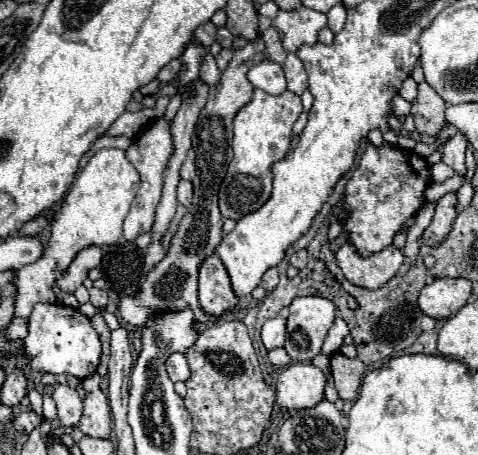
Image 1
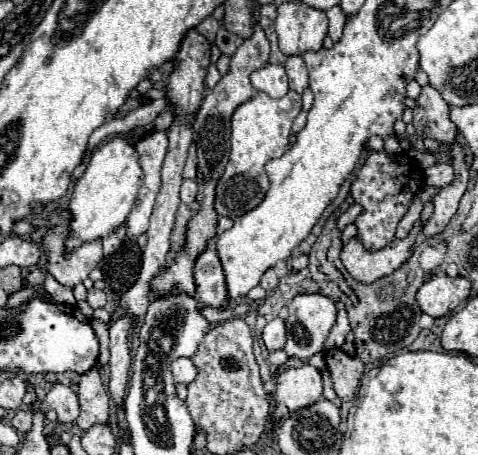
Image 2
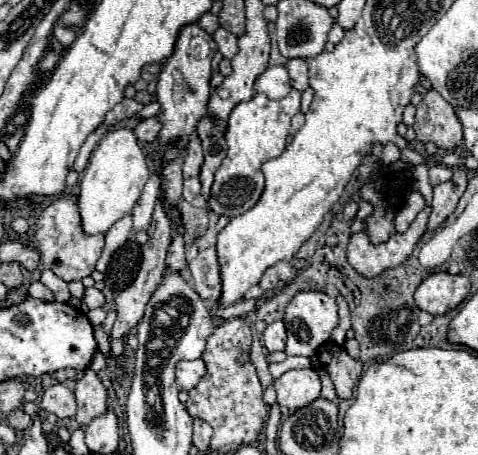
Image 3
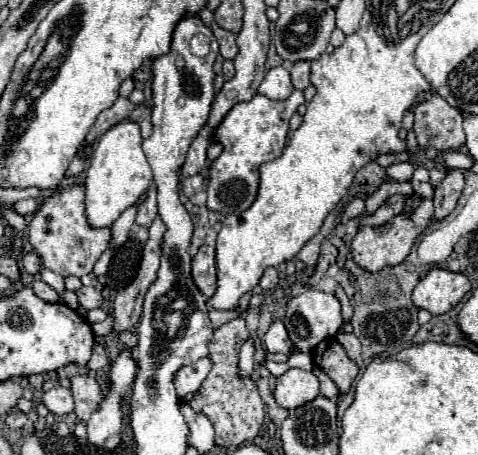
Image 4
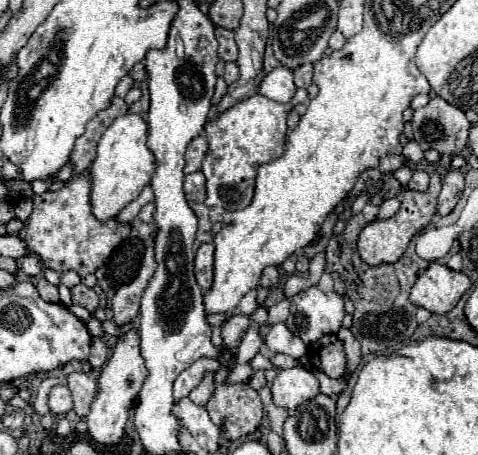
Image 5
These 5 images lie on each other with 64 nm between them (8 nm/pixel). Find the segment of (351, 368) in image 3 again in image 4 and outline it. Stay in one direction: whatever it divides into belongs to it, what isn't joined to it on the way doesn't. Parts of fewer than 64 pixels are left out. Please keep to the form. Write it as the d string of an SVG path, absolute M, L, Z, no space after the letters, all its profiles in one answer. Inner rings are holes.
M326 338L312 348L310 354L314 364L320 370L326 370L326 374L338 384L340 394L346 394L358 374L358 364L348 358L342 344L336 338Z

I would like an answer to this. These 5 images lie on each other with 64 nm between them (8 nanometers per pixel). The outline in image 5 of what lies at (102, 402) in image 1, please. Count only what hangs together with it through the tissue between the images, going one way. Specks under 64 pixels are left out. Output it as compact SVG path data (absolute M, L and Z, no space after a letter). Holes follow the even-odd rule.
M84 372L68 376L68 388L74 398L74 412L80 418L86 418L90 412L92 396L96 396L96 380Z

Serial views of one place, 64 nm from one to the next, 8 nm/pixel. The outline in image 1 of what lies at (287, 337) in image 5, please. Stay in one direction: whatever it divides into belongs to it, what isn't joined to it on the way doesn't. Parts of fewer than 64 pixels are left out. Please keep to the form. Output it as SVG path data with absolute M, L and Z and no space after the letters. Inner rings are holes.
M276 316L262 326L262 342L266 350L282 348L286 342L286 318Z

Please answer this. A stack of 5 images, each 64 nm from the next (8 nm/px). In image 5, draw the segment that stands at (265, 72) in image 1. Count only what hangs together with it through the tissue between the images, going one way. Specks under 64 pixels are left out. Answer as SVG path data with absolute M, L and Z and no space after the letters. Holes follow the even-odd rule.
M278 66L270 74L266 74L264 80L262 80L262 84L260 84L260 94L264 94L270 100L282 102L282 104L290 102L292 96L296 94L292 70L284 68L284 66Z

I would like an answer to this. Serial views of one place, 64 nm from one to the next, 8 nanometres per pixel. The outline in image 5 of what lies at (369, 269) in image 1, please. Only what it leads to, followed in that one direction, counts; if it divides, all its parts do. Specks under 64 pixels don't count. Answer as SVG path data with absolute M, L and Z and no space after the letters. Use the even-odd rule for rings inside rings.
M432 174L430 176L430 186L424 192L414 192L414 190L404 190L402 192L402 204L400 210L386 220L374 220L372 224L368 224L360 238L358 238L358 252L362 256L362 260L366 264L384 264L384 262L396 262L404 250L408 248L410 238L422 230L424 226L428 226L436 214L436 202L438 202L438 194L440 194L440 176Z

